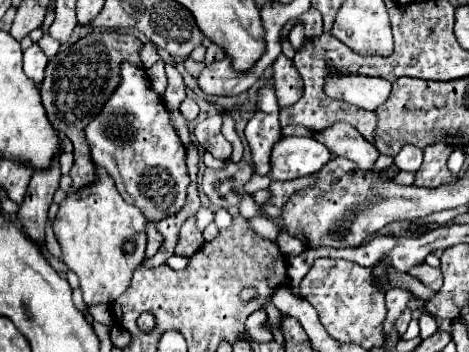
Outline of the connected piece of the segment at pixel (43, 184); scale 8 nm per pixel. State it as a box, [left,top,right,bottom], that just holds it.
[17,150,79,289]

